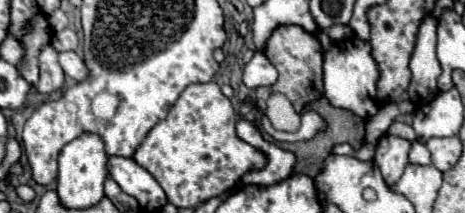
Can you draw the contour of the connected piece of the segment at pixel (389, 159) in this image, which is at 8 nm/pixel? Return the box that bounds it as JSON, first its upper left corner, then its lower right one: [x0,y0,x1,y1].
[374,133,412,185]

